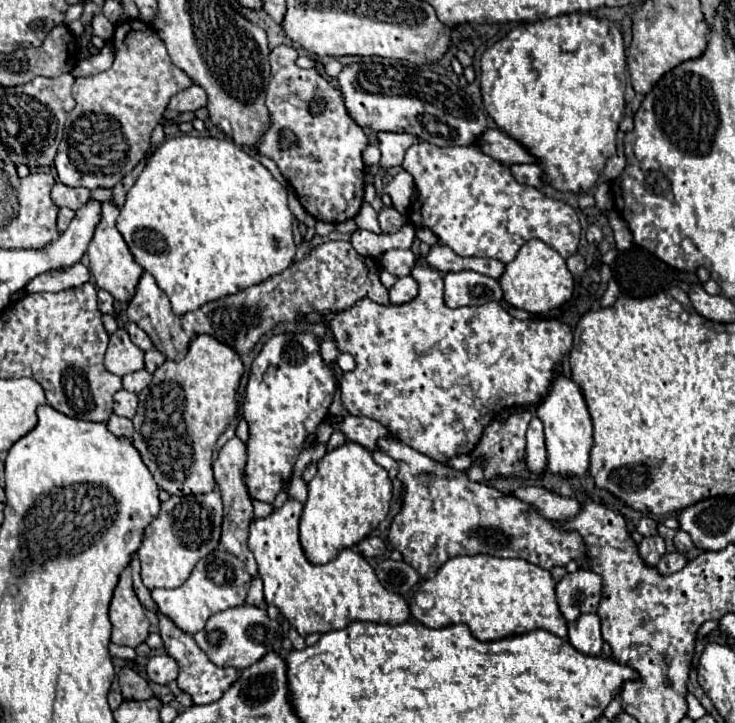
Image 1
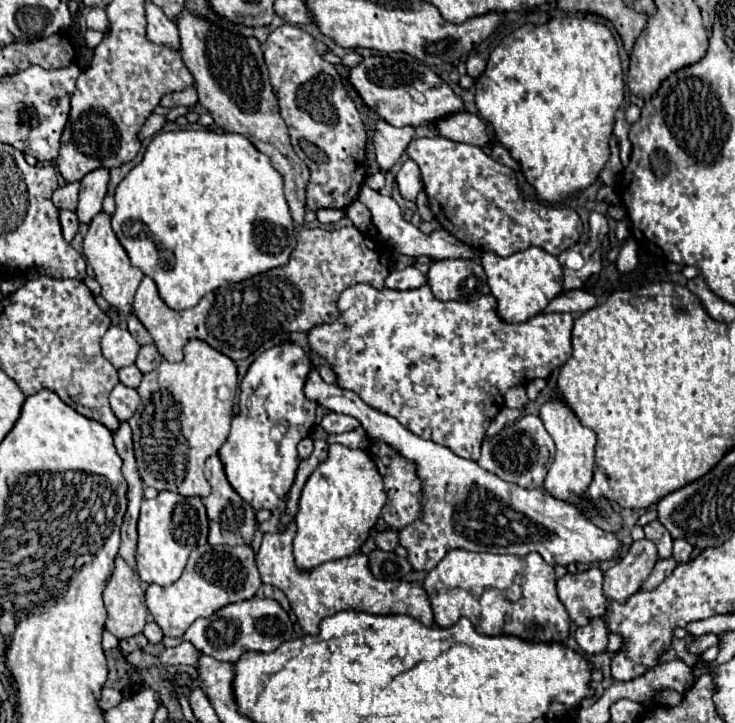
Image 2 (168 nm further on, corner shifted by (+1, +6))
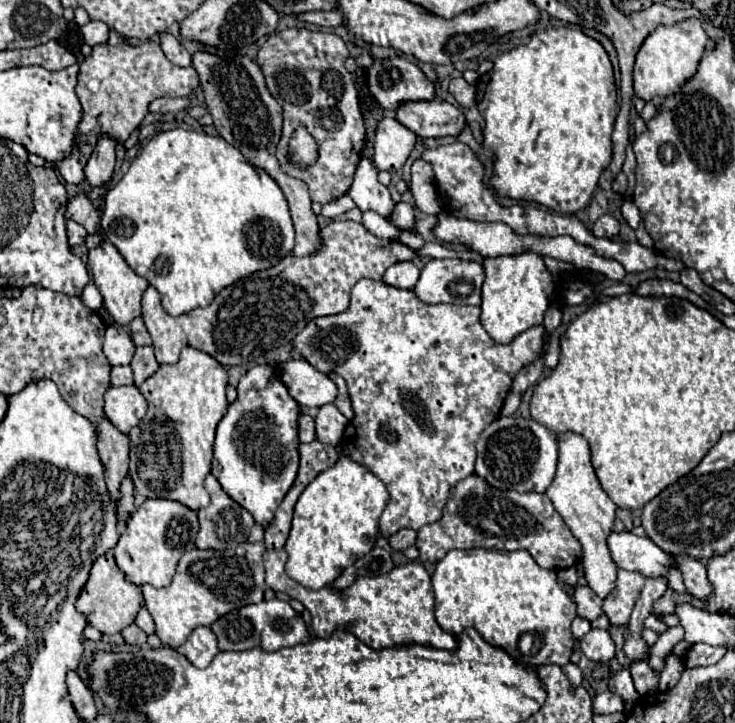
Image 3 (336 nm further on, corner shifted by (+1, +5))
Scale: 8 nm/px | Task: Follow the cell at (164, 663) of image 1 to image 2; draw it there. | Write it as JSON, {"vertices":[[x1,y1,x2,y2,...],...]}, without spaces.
{"vertices":[[182,642,176,648,164,648,158,654,162,666,196,666,198,650,190,642]]}

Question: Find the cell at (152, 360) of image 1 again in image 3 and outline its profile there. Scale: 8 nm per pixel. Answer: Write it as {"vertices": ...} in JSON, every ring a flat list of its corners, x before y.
{"vertices":[[136,347,136,353,132,357,130,367,134,371,134,385,140,387,158,369,158,361,154,357,154,349,152,347]]}

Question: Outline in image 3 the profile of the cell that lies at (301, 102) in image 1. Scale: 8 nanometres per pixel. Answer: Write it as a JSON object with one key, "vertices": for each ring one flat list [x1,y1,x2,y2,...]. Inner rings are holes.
{"vertices":[[286,29,274,33,256,55,256,63,266,77,266,87,284,111,276,159,286,175,302,177,302,181,308,185,312,201,320,201,322,205,342,197,350,189,364,145,364,119,358,107,354,75,344,67,346,59,348,49,338,35,308,29],[296,125,304,125,320,143,318,161,306,169,298,169,286,159,288,139]]}

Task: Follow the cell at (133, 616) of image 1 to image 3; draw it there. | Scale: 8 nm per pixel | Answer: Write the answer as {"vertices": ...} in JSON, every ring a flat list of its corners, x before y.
{"vertices":[[108,551,108,553,104,553,104,557,98,557,92,563,88,581,86,581,84,589,80,591,80,597,76,599,76,609,80,609,80,613,84,613,84,617,88,617,88,623,92,627,96,627,100,633,114,635,134,623,136,613,142,607,142,603,144,603,144,597,142,597,140,587,134,583,128,583,124,579,124,573,118,569,112,553]]}

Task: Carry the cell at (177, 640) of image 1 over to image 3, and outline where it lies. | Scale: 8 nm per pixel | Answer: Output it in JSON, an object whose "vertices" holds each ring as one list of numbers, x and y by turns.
{"vertices":[[130,477,124,479,124,483,122,483,122,499,120,499,118,505,120,505,120,507,118,507,118,513,120,513,118,531,124,531,126,521,128,521,130,513,134,511,134,487,132,487,132,479,130,479]]}

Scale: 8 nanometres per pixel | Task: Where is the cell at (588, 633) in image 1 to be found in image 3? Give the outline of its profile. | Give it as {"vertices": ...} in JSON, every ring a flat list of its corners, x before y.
{"vertices":[[592,629,580,639,582,653,594,663,608,663,614,657,614,641,604,629]]}

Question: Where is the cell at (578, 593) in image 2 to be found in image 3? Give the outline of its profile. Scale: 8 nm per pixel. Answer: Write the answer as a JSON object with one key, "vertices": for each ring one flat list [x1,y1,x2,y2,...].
{"vertices":[[576,585,576,593,574,593,574,601,578,605,578,615,588,619,588,621,594,621,602,615,602,599,592,593,590,587,582,587,582,585]]}

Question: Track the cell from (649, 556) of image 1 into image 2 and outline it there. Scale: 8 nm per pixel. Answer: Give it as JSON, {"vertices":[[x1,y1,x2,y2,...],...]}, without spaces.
{"vertices":[[644,538,634,542,628,554,604,574,604,596,626,602,634,592,640,590,640,586,652,572,656,560,658,550,652,540]]}

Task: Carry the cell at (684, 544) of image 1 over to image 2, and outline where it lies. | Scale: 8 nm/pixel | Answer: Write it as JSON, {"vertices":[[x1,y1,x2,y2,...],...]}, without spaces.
{"vertices":[[674,540,674,558,678,560,678,564,688,562,692,550,694,550,694,548,692,548,686,540]]}

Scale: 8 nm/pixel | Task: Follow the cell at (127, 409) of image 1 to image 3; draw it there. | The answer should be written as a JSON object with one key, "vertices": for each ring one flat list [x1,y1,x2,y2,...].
{"vertices":[[134,385,110,387,104,393,104,415,124,435,128,435,130,429,142,421,146,411,148,403]]}

